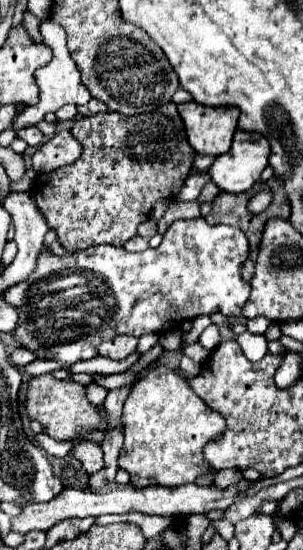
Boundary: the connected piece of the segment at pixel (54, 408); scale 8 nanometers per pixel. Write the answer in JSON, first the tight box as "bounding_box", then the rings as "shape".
{"bounding_box":[26,373,102,439],"shape":[[[50,373],[34,377],[30,381],[28,399],[26,399],[26,413],[30,419],[36,419],[44,425],[46,435],[54,439],[72,439],[78,427],[90,427],[98,429],[102,425],[102,415],[94,405],[86,399],[86,389],[80,383],[74,381],[60,381],[52,377]]]}

